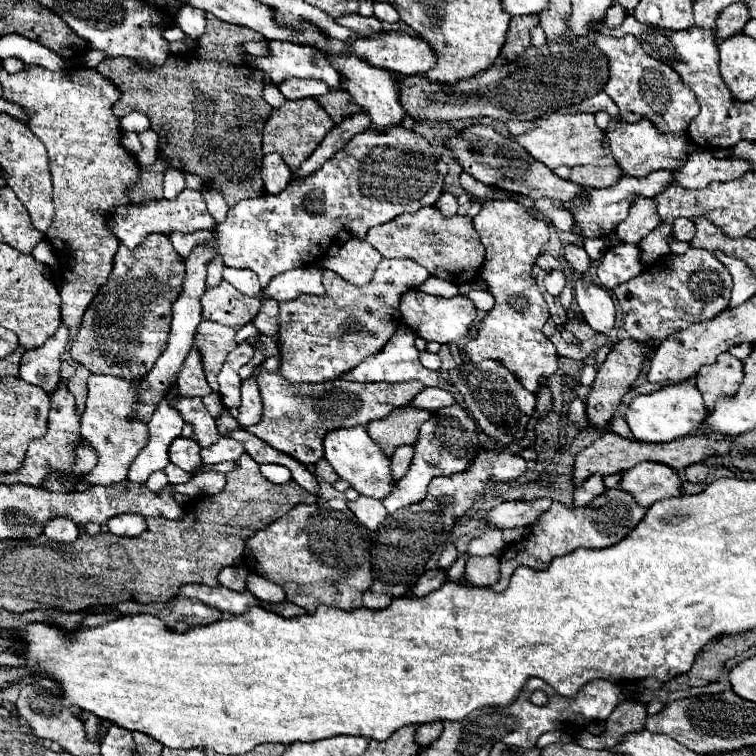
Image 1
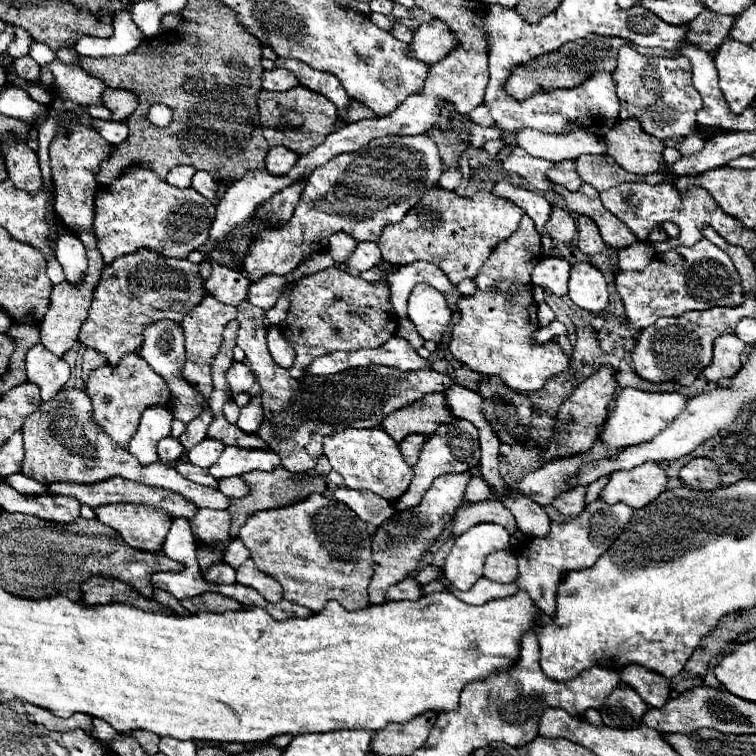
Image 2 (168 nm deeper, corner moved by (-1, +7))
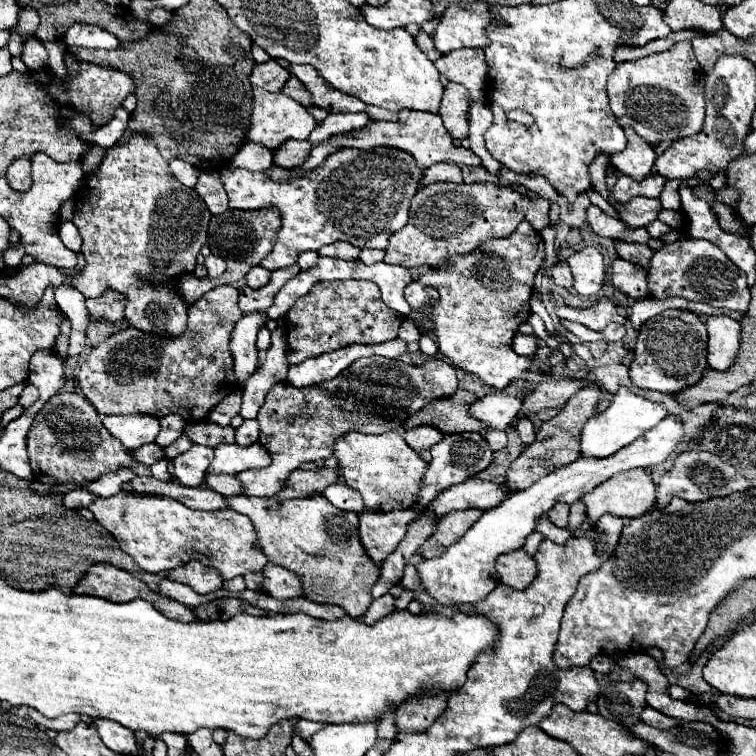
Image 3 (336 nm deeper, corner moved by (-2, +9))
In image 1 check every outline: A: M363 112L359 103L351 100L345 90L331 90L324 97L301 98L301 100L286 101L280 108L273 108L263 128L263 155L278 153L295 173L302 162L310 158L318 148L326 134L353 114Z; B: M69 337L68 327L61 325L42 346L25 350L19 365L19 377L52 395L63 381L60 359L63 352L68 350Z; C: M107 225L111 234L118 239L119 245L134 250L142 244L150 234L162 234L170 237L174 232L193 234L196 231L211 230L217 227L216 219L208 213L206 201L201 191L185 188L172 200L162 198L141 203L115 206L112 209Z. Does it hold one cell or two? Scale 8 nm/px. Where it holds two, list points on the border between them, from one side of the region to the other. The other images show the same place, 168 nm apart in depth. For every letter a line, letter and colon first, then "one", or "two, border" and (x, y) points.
A: two, border (318, 98), (320, 104), (335, 124)
B: one
C: one

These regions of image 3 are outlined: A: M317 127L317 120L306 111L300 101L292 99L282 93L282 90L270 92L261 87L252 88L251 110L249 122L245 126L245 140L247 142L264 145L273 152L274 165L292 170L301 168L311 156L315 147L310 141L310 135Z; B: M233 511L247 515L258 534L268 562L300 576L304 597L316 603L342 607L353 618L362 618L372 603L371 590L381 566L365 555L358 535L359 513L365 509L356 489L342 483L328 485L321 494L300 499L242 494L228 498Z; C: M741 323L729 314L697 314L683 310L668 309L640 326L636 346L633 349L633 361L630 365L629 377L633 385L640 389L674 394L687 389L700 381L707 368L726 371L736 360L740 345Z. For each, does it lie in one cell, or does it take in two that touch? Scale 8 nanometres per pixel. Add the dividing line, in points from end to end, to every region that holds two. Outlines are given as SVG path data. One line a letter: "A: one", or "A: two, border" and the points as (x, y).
A: two, border (308, 140), (286, 140), (273, 152)
B: two, border (320, 494), (325, 496), (337, 508), (353, 511), (358, 514)
C: two, border (699, 314), (698, 318), (703, 323), (707, 334), (706, 361), (709, 367)

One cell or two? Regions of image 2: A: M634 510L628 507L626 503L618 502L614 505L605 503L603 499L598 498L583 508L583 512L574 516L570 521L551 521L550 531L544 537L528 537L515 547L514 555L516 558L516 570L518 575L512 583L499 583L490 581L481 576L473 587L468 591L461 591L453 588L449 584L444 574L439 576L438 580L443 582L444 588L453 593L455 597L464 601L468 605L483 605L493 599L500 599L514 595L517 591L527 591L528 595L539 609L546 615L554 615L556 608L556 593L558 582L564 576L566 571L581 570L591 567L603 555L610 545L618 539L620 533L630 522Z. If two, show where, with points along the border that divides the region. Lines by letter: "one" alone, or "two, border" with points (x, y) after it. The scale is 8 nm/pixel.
A: one

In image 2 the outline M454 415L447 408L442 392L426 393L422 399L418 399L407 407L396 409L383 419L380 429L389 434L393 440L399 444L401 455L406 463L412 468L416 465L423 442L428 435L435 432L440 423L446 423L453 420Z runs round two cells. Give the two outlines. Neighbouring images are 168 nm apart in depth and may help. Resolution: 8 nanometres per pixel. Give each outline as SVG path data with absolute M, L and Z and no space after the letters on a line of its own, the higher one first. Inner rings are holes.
M442 392L426 393L422 399L387 415L380 429L399 444L412 434L432 435L440 423L453 420L453 417Z
M412 434L405 437L401 443L399 443L399 448L401 455L406 463L412 468L416 465L420 451L423 446L423 442L426 439L424 435Z

